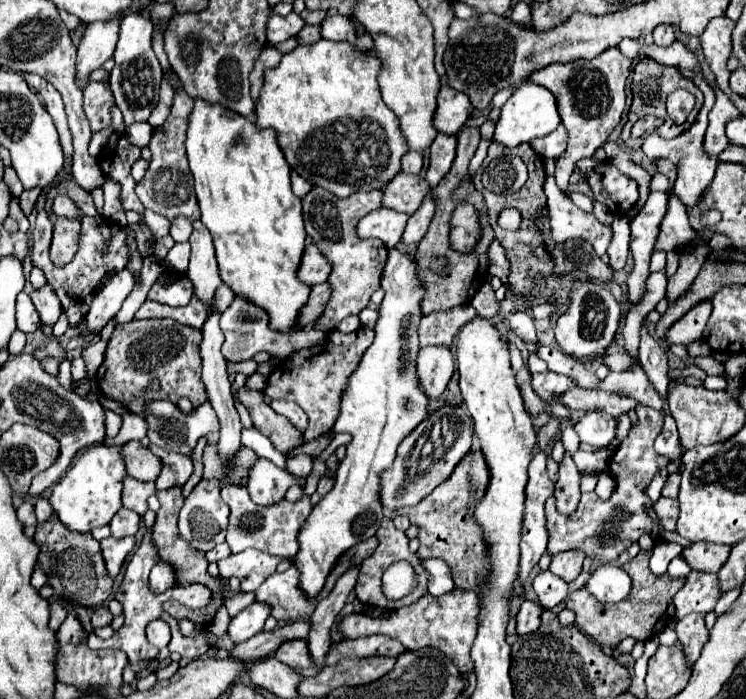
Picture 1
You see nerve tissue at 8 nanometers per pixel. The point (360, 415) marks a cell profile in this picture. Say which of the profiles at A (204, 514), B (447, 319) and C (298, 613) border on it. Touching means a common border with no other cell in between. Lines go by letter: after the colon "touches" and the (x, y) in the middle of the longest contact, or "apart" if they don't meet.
A: apart
B: touches (417, 332)
C: touches (299, 583)

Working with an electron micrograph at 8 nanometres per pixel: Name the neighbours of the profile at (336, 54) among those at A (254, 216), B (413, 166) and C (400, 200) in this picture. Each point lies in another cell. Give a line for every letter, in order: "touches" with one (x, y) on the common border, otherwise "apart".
A: touches (276, 141)
B: touches (400, 159)
C: touches (391, 178)

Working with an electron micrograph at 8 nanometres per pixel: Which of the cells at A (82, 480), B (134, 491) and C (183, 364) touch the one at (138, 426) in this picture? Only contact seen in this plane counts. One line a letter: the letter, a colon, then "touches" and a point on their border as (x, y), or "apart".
A: touches (112, 444)
B: apart
C: touches (136, 415)

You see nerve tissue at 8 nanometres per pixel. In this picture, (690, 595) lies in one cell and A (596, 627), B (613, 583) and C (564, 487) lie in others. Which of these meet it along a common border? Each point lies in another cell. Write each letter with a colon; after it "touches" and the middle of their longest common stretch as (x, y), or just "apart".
A: touches (674, 595)
B: apart
C: apart

